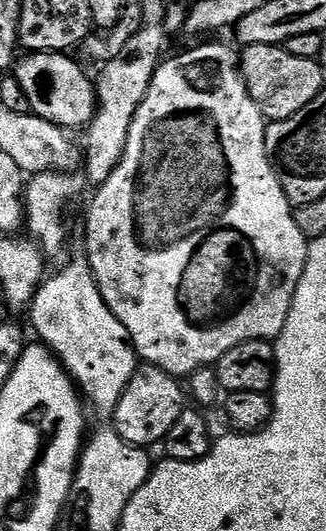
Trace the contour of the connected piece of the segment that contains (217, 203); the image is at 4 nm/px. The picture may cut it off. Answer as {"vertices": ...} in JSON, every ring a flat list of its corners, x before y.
{"vertices":[[201,44,190,52,162,59,155,70,155,78,151,78,147,98,143,98,131,122,121,161,115,166,111,178,96,189,97,193,89,204,89,213,85,216,83,252,95,274,99,294,103,294,103,302,107,302,111,314,127,326,129,341,133,343,138,357,144,363,154,364,156,368,162,368,167,374,178,378,188,378,200,368,216,365,227,350,248,340,276,341,287,322,287,314,291,310,299,278,303,278,309,253,309,241,293,217,294,205,290,204,265,149,265,114,253,101,241,73,238,49,230,44]]}

